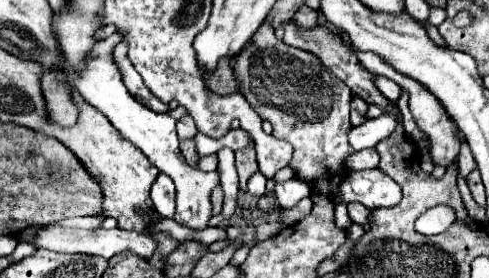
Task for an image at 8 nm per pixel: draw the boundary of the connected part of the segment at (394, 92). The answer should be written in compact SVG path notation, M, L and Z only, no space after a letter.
M372 75L372 81L374 81L374 85L380 89L380 93L382 93L386 99L398 101L398 97L400 97L400 87L398 87L394 81L390 81L390 79L382 77L382 75Z

